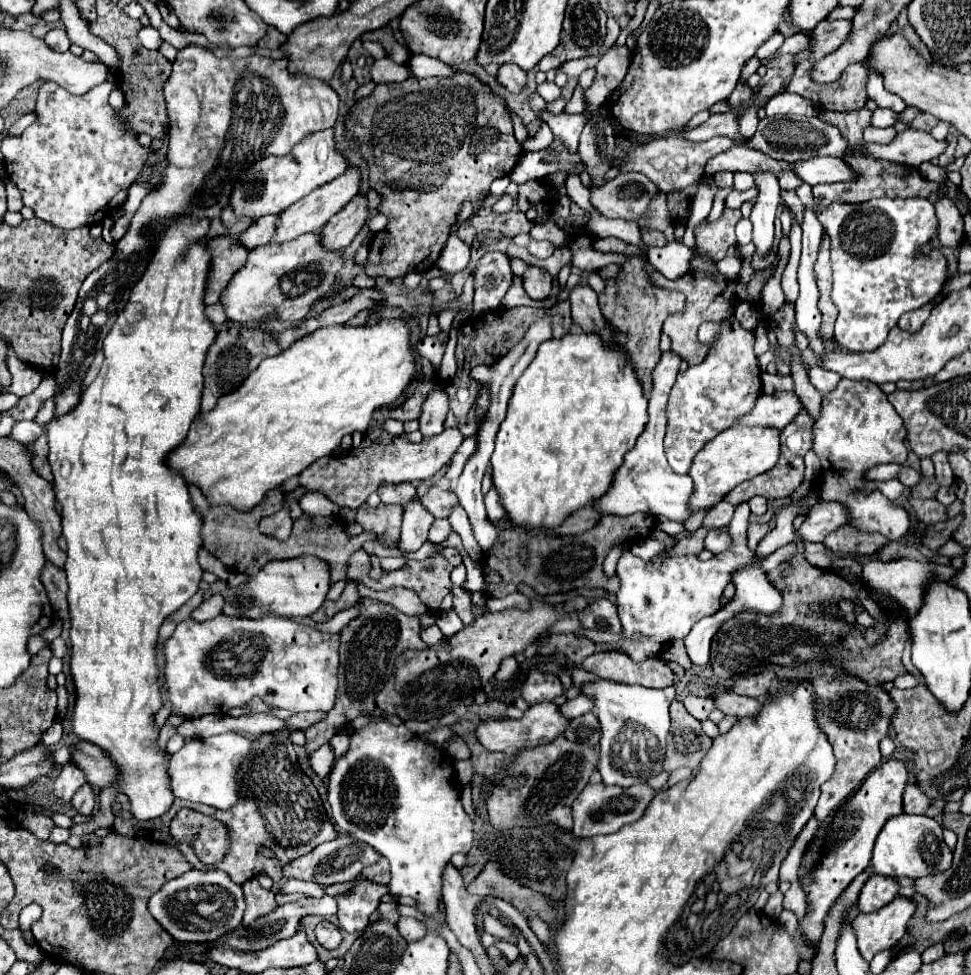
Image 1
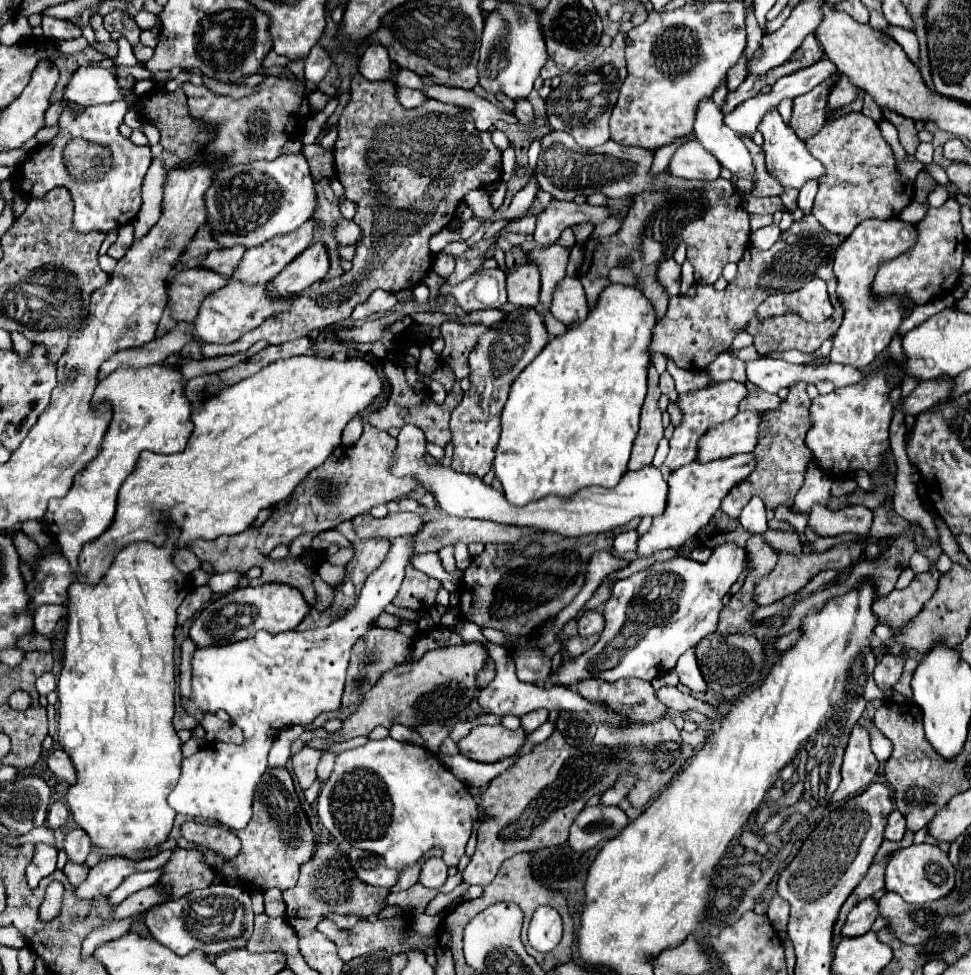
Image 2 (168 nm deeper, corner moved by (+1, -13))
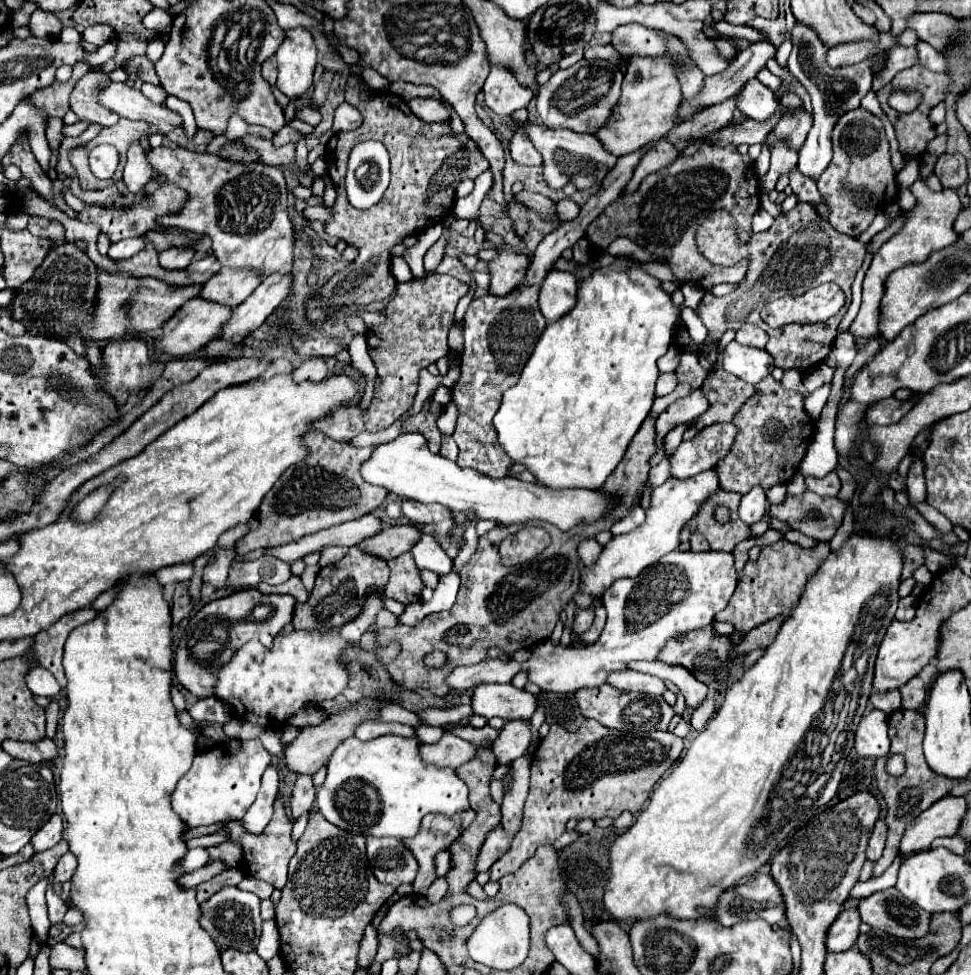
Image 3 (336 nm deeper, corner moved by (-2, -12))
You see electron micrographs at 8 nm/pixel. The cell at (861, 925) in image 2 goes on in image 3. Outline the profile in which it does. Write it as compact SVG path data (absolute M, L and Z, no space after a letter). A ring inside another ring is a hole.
M856 909L842 911L836 917L834 925L828 927L826 951L840 953L840 951L848 951L850 947L854 947L854 943L858 939L858 925L860 925L860 915Z

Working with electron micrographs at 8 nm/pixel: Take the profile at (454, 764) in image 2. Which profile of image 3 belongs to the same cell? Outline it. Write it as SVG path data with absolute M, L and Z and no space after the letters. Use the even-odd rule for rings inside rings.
M364 721L356 727L356 737L362 741L386 735L386 733L394 733L394 735L402 735L402 737L416 737L414 729L410 725L400 725L400 723L382 723L382 721Z

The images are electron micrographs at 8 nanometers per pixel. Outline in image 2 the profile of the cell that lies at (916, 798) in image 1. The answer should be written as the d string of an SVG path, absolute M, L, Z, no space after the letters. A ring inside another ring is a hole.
M893 810L889 814L889 822L885 828L885 840L903 840L905 834L905 816L899 810Z

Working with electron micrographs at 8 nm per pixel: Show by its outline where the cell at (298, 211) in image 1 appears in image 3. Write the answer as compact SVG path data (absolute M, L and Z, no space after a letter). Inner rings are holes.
M222 267L220 273L202 285L200 297L206 301L216 301L220 305L236 307L240 305L256 287L260 285L260 273L244 269Z

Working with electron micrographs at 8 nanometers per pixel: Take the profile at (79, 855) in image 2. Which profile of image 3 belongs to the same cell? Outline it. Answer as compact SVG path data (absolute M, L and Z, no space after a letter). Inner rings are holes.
M68 851L68 853L58 861L58 865L56 865L56 869L54 869L54 875L52 875L52 881L54 881L54 883L66 883L66 881L70 881L74 869L76 869L76 857L72 857L72 853Z

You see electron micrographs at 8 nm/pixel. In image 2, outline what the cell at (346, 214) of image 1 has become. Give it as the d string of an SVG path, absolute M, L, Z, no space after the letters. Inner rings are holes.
M313 242L289 266L285 266L269 284L273 296L299 294L315 282L321 282L329 272L329 254L323 242Z

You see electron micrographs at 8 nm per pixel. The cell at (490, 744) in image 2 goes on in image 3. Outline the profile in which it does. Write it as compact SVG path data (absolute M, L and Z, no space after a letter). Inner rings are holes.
M444 733L444 737L438 743L432 745L420 745L420 757L426 765L436 765L436 767L448 767L456 769L462 763L470 761L476 755L476 745Z

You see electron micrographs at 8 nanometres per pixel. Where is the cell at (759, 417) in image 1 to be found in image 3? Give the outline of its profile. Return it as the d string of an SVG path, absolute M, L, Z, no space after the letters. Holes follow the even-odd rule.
M718 423L702 429L694 439L682 441L670 457L670 477L688 479L712 469L732 447L736 427L732 423Z

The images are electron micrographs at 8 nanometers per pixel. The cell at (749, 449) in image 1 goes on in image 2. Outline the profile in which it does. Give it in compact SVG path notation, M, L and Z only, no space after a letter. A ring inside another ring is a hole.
M735 454L729 458L719 458L713 462L691 462L675 470L667 484L669 484L669 498L667 498L667 510L663 516L653 518L653 526L647 534L639 538L637 554L649 556L663 548L681 548L687 538L693 538L701 528L709 524L713 514L719 510L723 498L729 494L729 490L737 484L741 484L749 474L755 470L757 460L749 454Z

